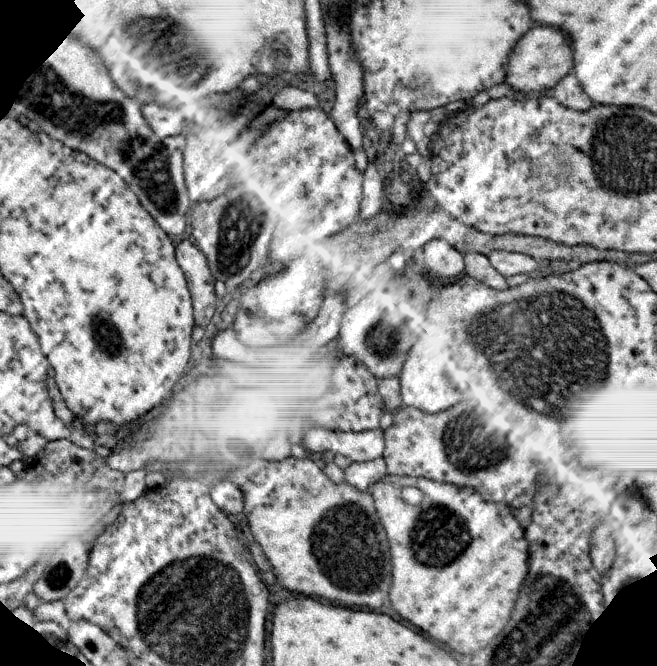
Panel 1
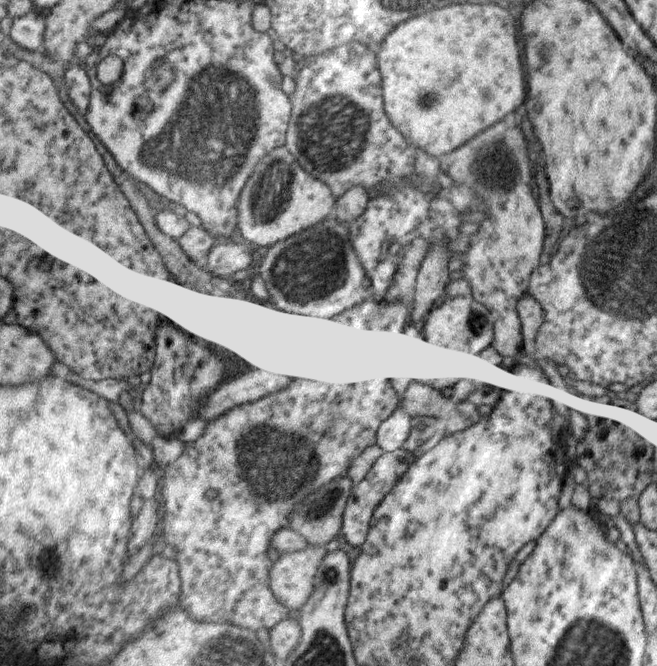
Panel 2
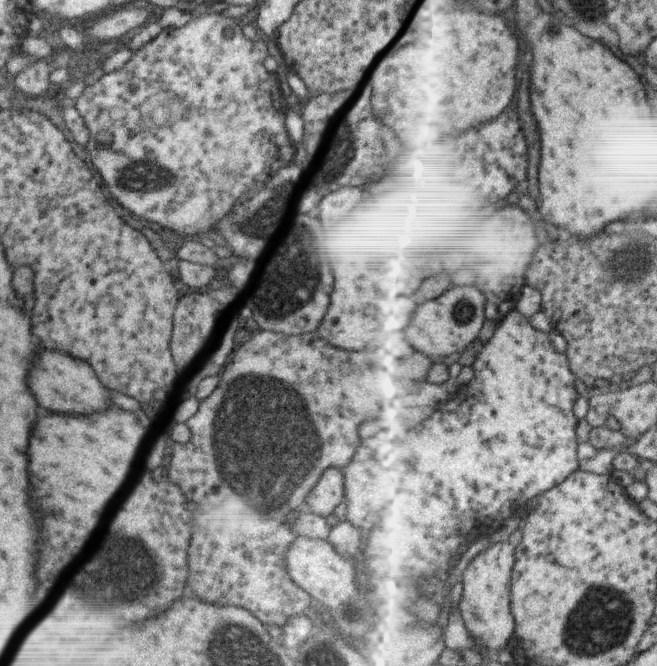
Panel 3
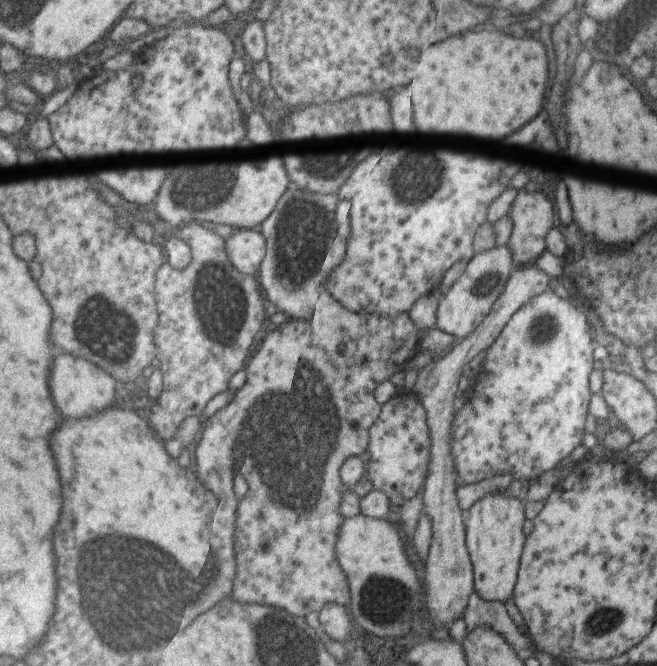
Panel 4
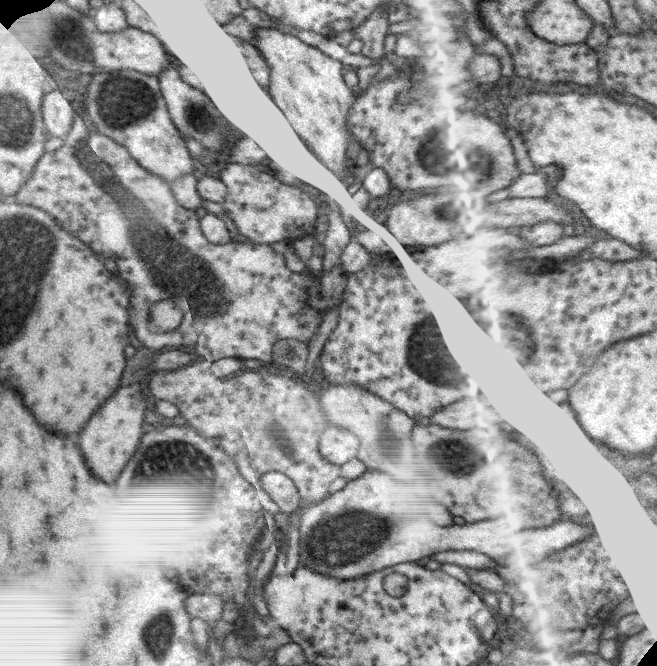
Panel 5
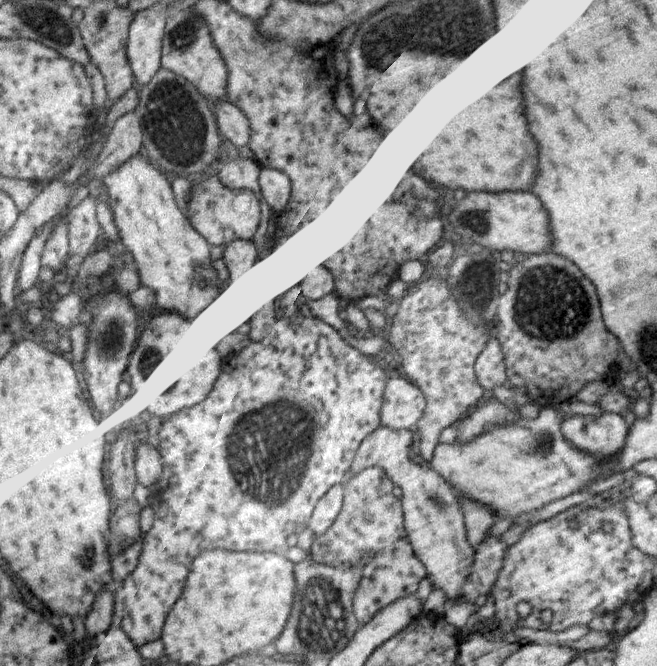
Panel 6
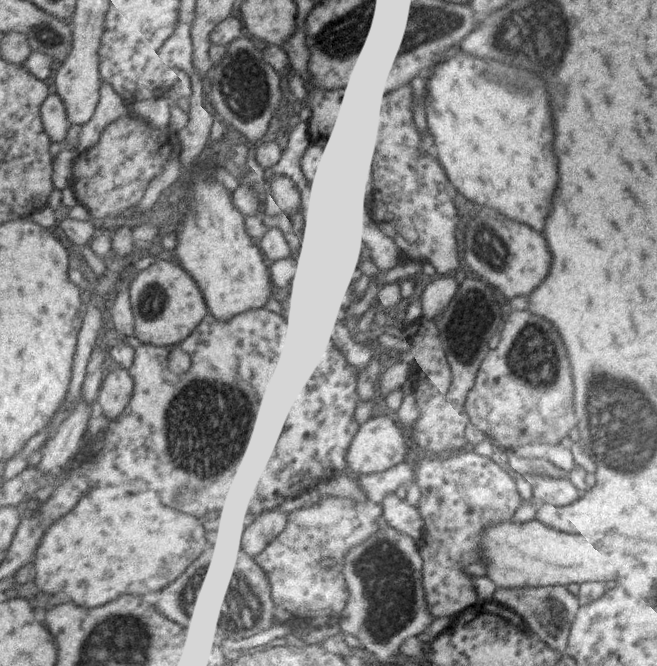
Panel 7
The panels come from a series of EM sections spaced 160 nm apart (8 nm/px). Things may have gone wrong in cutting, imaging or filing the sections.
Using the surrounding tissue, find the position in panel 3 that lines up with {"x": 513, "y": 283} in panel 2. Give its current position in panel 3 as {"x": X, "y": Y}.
{"x": 502, "y": 273}

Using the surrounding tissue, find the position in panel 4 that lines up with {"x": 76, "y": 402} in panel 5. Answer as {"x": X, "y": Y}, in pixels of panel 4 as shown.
{"x": 120, "y": 459}

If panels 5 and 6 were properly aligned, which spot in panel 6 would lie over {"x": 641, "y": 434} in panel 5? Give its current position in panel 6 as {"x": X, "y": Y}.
{"x": 276, "y": 634}

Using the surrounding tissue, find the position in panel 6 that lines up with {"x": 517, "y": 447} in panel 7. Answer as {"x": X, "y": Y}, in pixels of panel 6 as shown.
{"x": 557, "y": 385}

